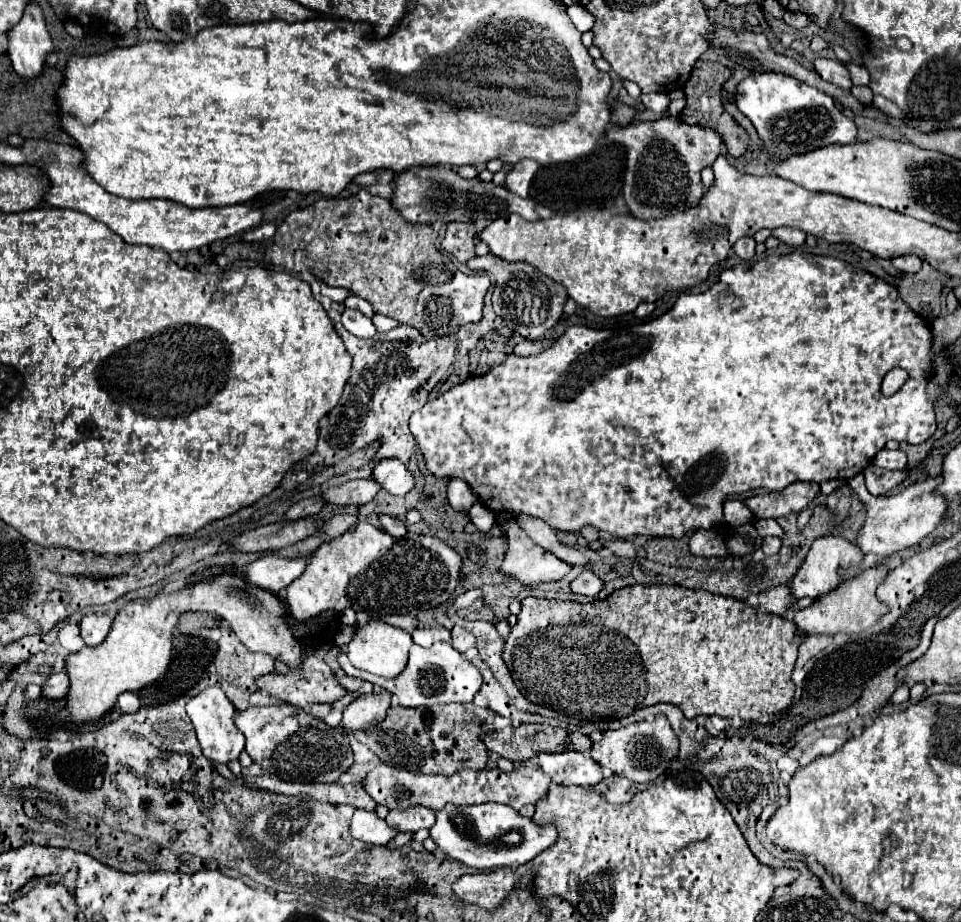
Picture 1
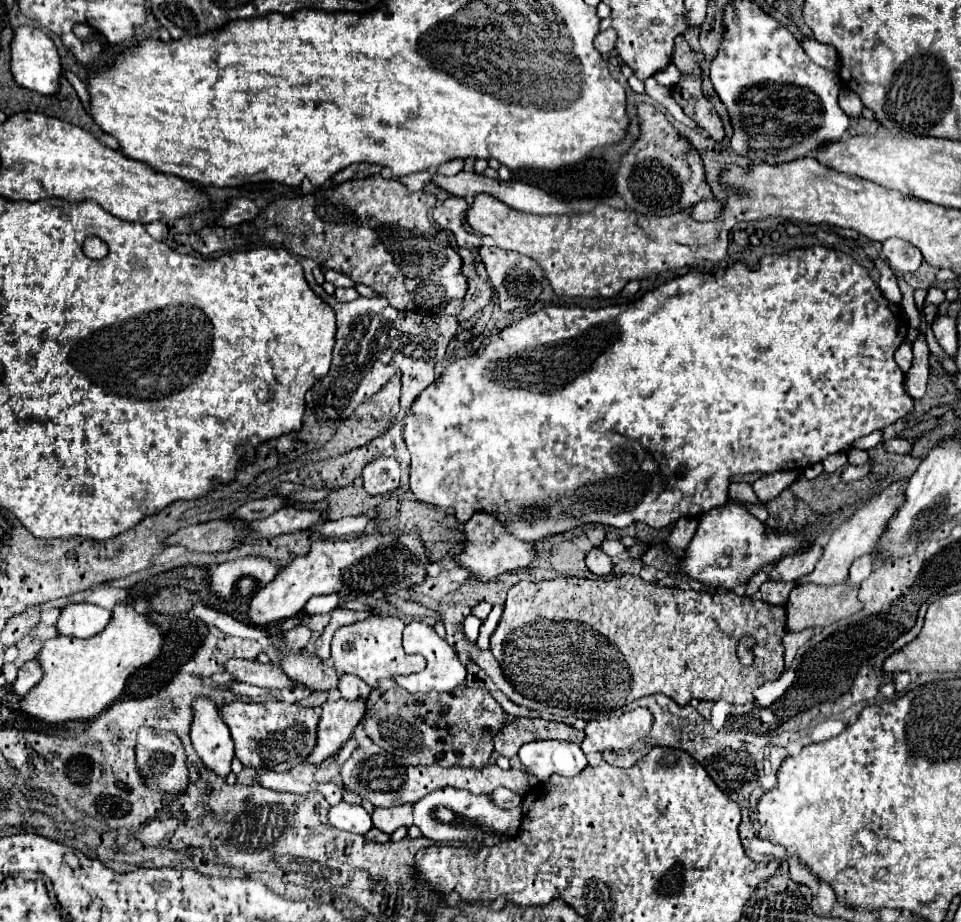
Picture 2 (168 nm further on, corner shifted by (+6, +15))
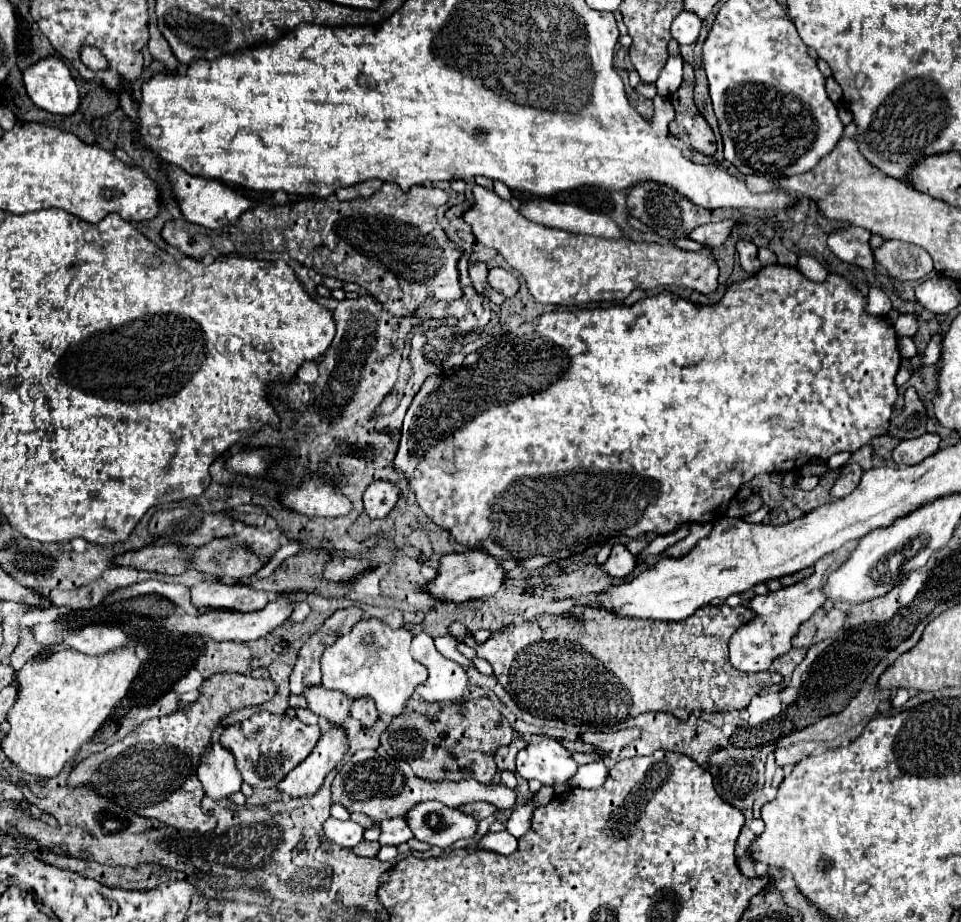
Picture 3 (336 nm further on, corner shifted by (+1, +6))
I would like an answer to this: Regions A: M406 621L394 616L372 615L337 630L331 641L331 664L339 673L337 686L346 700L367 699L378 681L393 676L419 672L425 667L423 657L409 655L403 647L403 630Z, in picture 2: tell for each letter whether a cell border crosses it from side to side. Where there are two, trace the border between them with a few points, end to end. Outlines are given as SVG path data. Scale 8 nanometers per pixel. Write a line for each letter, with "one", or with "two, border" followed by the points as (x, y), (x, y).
A: two, border (339, 675), (352, 673), (372, 688)

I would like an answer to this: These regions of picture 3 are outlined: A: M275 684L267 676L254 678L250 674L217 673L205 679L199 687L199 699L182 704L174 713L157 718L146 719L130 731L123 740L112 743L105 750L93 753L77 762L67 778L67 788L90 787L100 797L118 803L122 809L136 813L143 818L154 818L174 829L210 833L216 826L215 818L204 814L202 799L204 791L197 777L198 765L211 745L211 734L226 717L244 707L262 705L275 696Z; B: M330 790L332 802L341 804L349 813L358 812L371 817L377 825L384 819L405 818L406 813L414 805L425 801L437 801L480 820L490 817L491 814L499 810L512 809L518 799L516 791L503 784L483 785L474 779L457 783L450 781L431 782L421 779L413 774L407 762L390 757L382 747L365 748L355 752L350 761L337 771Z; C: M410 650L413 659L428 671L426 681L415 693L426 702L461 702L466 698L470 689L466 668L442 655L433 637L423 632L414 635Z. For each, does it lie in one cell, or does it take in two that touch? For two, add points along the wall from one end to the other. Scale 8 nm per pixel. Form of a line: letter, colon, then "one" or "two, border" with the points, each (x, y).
A: one
B: two, border (456, 807), (465, 802), (483, 800), (490, 802), (498, 810)
C: one

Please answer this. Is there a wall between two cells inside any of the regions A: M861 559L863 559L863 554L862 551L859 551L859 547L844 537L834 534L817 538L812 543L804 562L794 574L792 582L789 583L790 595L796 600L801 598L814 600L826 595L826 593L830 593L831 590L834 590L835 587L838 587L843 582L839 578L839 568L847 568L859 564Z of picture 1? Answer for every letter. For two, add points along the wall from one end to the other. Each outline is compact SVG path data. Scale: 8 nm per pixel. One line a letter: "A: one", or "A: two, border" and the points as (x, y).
A: one

